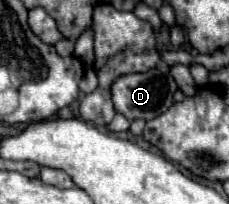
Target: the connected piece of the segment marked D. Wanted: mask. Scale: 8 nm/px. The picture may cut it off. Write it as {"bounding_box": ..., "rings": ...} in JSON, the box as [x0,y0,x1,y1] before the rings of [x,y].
{"bounding_box":[110,67,176,121],"rings":[[[154,67],[148,69],[144,73],[130,73],[130,75],[120,75],[110,91],[112,91],[112,101],[118,113],[122,113],[124,117],[128,117],[130,121],[134,119],[156,119],[160,113],[166,113],[172,105],[172,97],[176,91],[176,81],[170,75],[170,71],[166,71],[164,67]]]}

